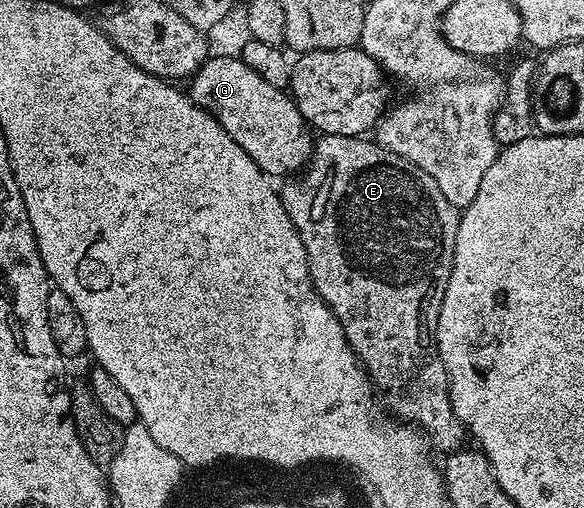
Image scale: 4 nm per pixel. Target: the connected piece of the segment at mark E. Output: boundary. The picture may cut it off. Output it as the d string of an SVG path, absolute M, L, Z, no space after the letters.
M321 134L313 143L313 154L307 165L300 173L290 177L286 182L289 183L283 188L280 187L279 190L281 203L287 208L287 216L291 216L291 224L295 224L295 228L299 232L299 240L303 240L303 248L307 248L307 264L313 287L317 290L317 295L329 305L331 312L335 312L335 316L347 336L349 346L355 352L357 359L361 361L361 365L364 366L365 373L369 375L369 380L373 383L376 393L383 399L384 405L386 402L398 414L394 415L402 423L420 428L425 437L429 439L434 451L452 452L462 449L467 442L467 431L459 420L459 416L455 416L455 408L451 408L447 368L437 351L437 317L447 288L447 280L451 276L453 267L455 236L459 221L458 207L452 206L447 200L447 196L443 196L443 192L439 192L439 184L435 184L435 180L431 180L431 176L427 176L427 172L423 172L423 168L411 164L411 160L383 148L375 140L370 140L365 136L352 138L338 134Z

